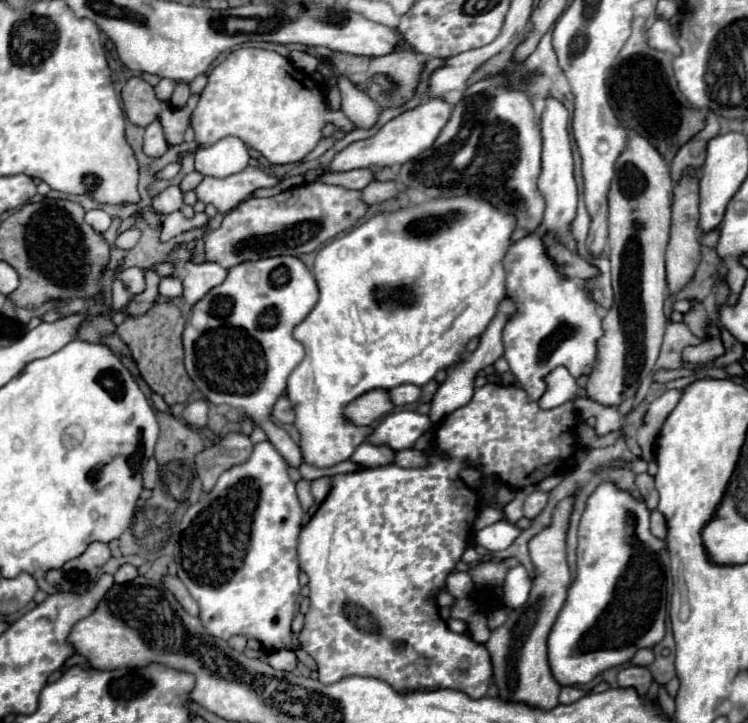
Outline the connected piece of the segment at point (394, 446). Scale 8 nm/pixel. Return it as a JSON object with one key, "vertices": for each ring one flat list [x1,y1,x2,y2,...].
{"vertices":[[412,411,388,413,366,437,366,443,388,445,392,451,408,449,430,425,432,421,428,415,420,415]]}

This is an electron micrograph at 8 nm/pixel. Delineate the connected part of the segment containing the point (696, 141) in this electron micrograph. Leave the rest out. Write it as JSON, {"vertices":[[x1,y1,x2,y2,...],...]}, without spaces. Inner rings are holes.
{"vertices":[[708,111,706,127,704,127,698,135,694,135,686,145,682,145,680,151,676,153,674,161,672,161,670,173,672,173,674,181,680,179,682,171,684,171,686,167,694,167,694,169,698,169,698,167,704,165,704,159,706,159,706,145,708,145,710,139,714,139,714,137,718,135,718,131,720,131,718,117,716,117,712,111]]}

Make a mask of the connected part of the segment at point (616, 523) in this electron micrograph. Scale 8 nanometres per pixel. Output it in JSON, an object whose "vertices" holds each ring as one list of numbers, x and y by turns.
{"vertices":[[610,481,590,495,578,529,576,579,548,637,550,667,560,685,590,683,602,671,630,661,638,649,652,649,662,641,666,619,666,581,660,567,662,547,664,543,650,533,650,511,644,501,620,491]]}

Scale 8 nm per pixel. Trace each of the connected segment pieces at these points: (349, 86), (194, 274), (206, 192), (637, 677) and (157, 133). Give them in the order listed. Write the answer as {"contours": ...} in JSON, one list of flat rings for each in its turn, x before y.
{"contours":[[[346,75,338,77,338,87,342,91,342,111,348,115,348,119,356,127,372,127,378,119,380,107,364,93,360,91]],[[188,263,186,277,182,281,182,299,188,305,198,303,212,287,220,285,226,279,226,269,218,263]],[[248,167,242,173,216,179,216,177,204,177,204,181,198,185,196,195,204,203,214,203,214,207,220,213,228,213,234,209,240,201,250,197,260,187,276,187,280,179,266,175,260,169]],[[636,665,624,667,618,673,618,685,624,689,632,687,632,689,636,689,636,693,640,697,644,697,652,685,652,673,646,667,636,667]],[[154,121,146,127,146,133,144,133,144,147,142,151,156,159,156,157,162,157,166,151,168,151,168,143,164,139,164,133,162,133,162,127,160,127,160,121]]]}

